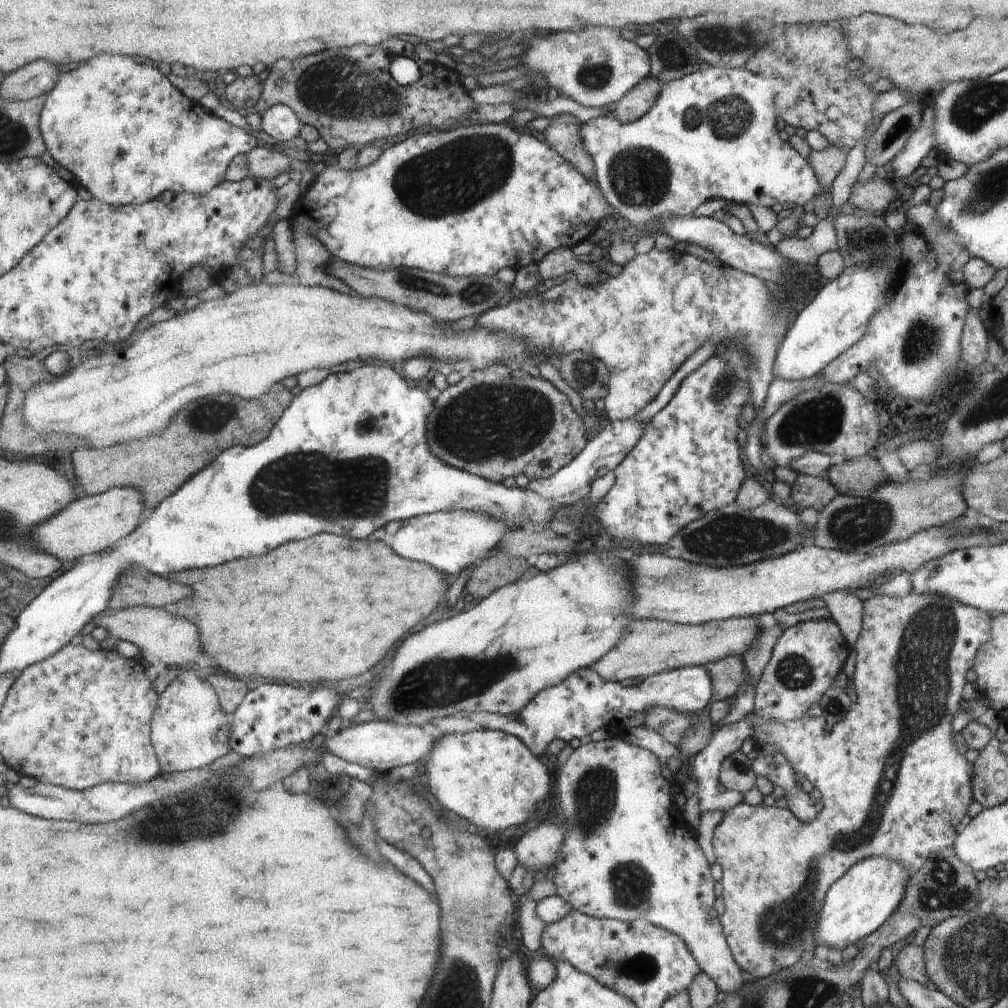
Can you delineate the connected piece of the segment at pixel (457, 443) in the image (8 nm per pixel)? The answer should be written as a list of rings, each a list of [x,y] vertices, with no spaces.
[[[489,363],[482,369],[468,370],[456,386],[448,385],[438,396],[438,410],[434,410],[434,418],[430,418],[430,430],[434,430],[434,434],[430,434],[430,438],[434,438],[434,450],[446,458],[446,463],[495,483],[506,482],[508,476],[520,474],[524,474],[529,481],[550,478],[576,459],[587,445],[584,422],[572,410],[565,393],[554,388],[542,376],[534,377],[526,370],[512,370],[500,363]]]

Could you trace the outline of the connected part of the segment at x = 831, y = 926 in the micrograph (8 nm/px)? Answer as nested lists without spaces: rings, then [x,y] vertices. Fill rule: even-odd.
[[[870,857],[857,862],[826,893],[814,932],[817,947],[842,950],[846,945],[868,937],[902,906],[910,878],[907,868],[890,857]]]

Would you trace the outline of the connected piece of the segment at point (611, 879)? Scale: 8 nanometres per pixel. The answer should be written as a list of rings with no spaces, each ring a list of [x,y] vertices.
[[[615,736],[610,739],[605,739],[598,742],[588,742],[587,744],[574,744],[574,752],[561,766],[558,776],[558,809],[554,815],[558,815],[564,825],[559,825],[565,830],[565,837],[561,846],[561,851],[555,864],[556,876],[554,876],[553,883],[557,895],[571,906],[591,917],[599,919],[618,919],[626,921],[627,923],[634,922],[638,919],[644,919],[656,926],[662,927],[664,930],[670,931],[678,935],[684,942],[689,951],[696,959],[701,971],[704,971],[713,981],[719,990],[724,993],[738,993],[745,984],[742,978],[742,969],[733,953],[730,950],[728,938],[724,938],[722,934],[722,927],[718,920],[718,914],[714,912],[714,880],[710,876],[710,866],[706,862],[706,856],[702,854],[694,834],[690,832],[687,821],[683,817],[683,812],[680,812],[674,802],[672,802],[671,786],[668,786],[668,781],[662,778],[660,772],[660,764],[656,760],[656,756],[649,750],[629,743],[628,741]]]

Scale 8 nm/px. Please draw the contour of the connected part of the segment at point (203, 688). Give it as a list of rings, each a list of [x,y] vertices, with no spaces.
[[[184,669],[172,682],[154,718],[153,743],[162,768],[165,772],[182,772],[212,766],[232,752],[233,724],[237,716],[225,709],[217,688],[193,669]]]

